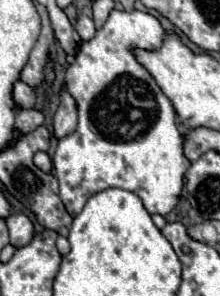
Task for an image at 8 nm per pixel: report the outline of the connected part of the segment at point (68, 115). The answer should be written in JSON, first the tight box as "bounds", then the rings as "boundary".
{"bounds":[54,87,76,139],"boundary":[[[66,87],[60,91],[60,105],[54,113],[54,135],[60,139],[76,129],[76,101]]]}

